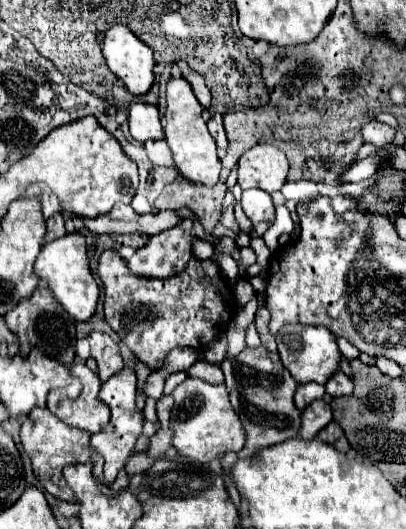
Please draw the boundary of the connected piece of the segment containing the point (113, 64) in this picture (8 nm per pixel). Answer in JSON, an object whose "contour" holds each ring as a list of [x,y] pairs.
{"contour":[[[118,24],[106,32],[102,44],[108,68],[124,82],[128,92],[142,96],[154,84],[152,50],[138,40],[130,28]]]}

